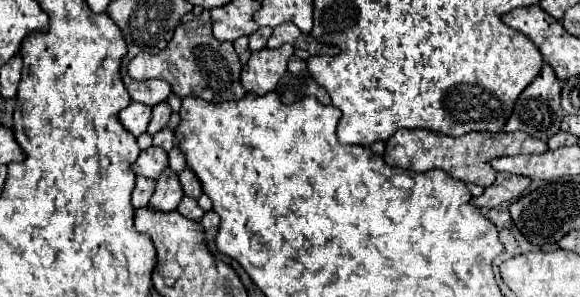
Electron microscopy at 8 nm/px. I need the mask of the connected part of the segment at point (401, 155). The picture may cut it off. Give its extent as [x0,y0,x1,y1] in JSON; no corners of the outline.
[384,129,548,186]

